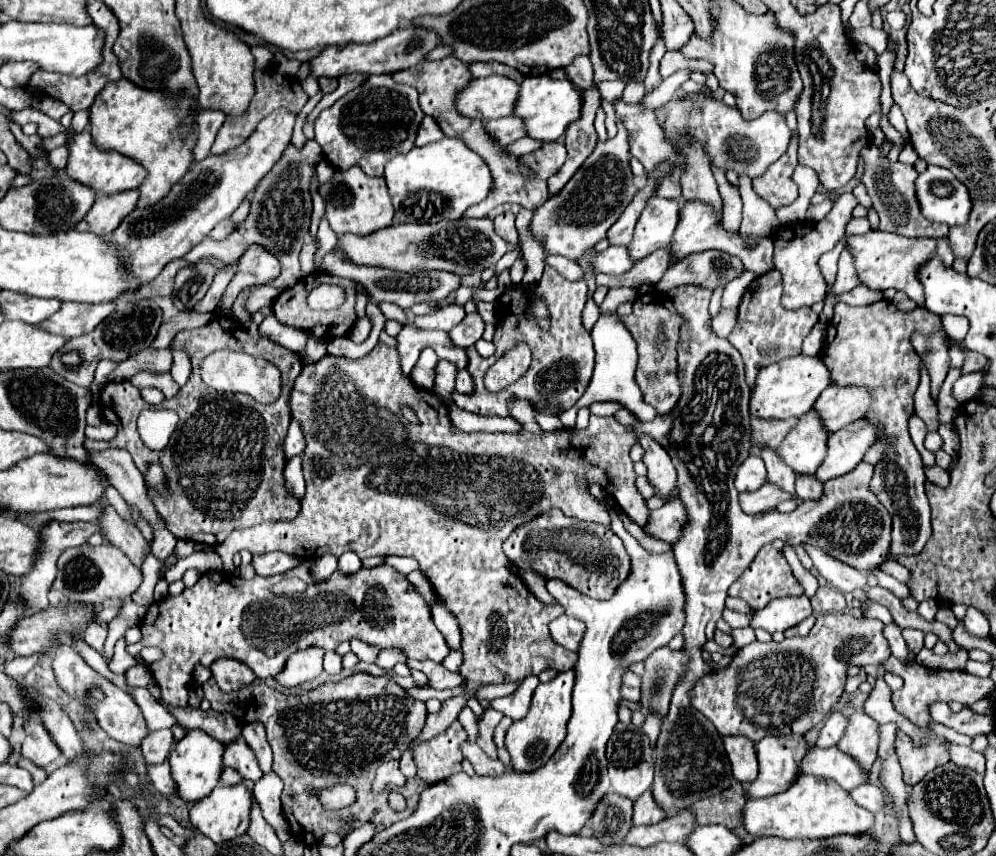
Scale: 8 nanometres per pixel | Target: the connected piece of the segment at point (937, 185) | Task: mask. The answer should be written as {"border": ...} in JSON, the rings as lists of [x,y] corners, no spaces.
{"border":[[[930,164],[916,178],[916,196],[922,216],[930,222],[964,224],[972,210],[968,188],[940,166]]]}

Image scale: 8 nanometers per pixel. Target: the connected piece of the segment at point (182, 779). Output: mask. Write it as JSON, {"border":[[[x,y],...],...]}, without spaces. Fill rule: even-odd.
{"border":[[[190,730],[174,748],[174,752],[170,754],[168,762],[170,762],[170,772],[172,772],[172,780],[176,784],[176,794],[188,802],[188,804],[196,804],[198,800],[206,798],[212,788],[220,782],[220,772],[222,772],[222,754],[224,754],[224,744],[214,740],[212,736],[208,736],[202,730]]]}

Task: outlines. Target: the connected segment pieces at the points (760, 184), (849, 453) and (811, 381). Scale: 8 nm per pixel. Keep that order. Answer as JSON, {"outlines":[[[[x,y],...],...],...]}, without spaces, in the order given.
{"outlines":[[[[798,136],[790,140],[788,150],[782,158],[778,158],[764,176],[758,176],[752,180],[752,188],[758,196],[762,196],[772,208],[782,208],[792,204],[798,198],[798,186],[792,180],[792,172],[798,164],[796,160],[798,150]]],[[[856,420],[838,432],[828,436],[828,454],[816,476],[820,482],[828,482],[836,476],[842,476],[856,468],[862,462],[864,452],[876,442],[876,424],[868,420]]],[[[794,356],[786,358],[782,362],[770,364],[768,368],[762,368],[756,384],[752,388],[752,398],[750,398],[750,414],[758,418],[774,418],[774,420],[786,420],[792,416],[802,416],[806,414],[822,390],[830,386],[830,372],[824,366],[824,362],[818,356]]]]}

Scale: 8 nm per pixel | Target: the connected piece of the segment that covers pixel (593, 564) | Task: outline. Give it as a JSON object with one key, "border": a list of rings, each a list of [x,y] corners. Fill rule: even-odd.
{"border":[[[548,510],[516,528],[504,542],[504,554],[514,566],[532,570],[542,578],[564,580],[578,592],[596,600],[608,600],[630,574],[630,556],[612,530],[600,524],[566,518],[560,510]]]}

